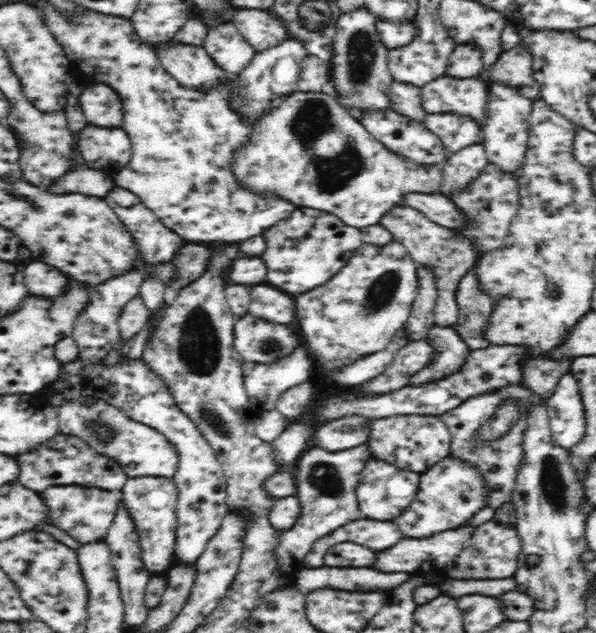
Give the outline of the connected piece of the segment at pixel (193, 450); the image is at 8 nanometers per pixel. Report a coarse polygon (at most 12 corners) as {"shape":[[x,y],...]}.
{"shape":[[141,357],[64,364],[57,409],[98,397],[179,457],[174,562],[195,562],[228,510],[221,463]]}

